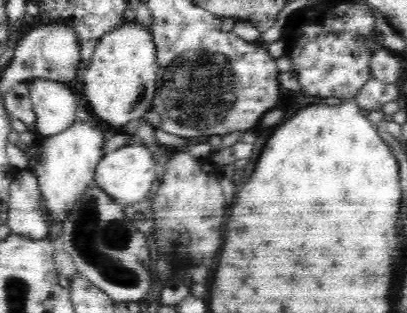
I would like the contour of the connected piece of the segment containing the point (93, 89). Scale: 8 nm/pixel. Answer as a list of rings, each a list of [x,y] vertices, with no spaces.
[[[124,22],[107,32],[98,41],[90,64],[81,70],[79,80],[84,85],[84,98],[94,118],[106,120],[112,126],[124,126],[131,120],[142,119],[151,110],[157,91],[156,45],[151,31],[140,23]]]

